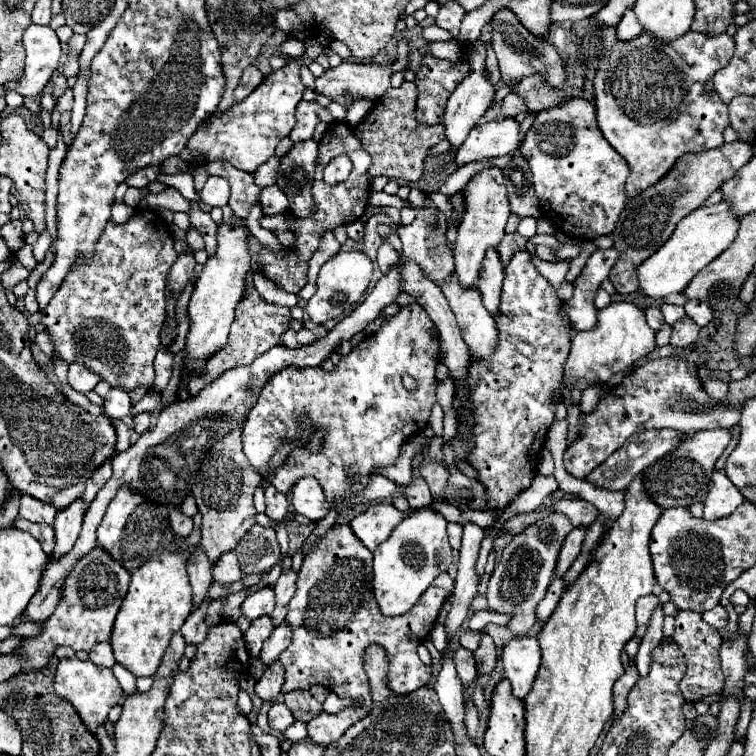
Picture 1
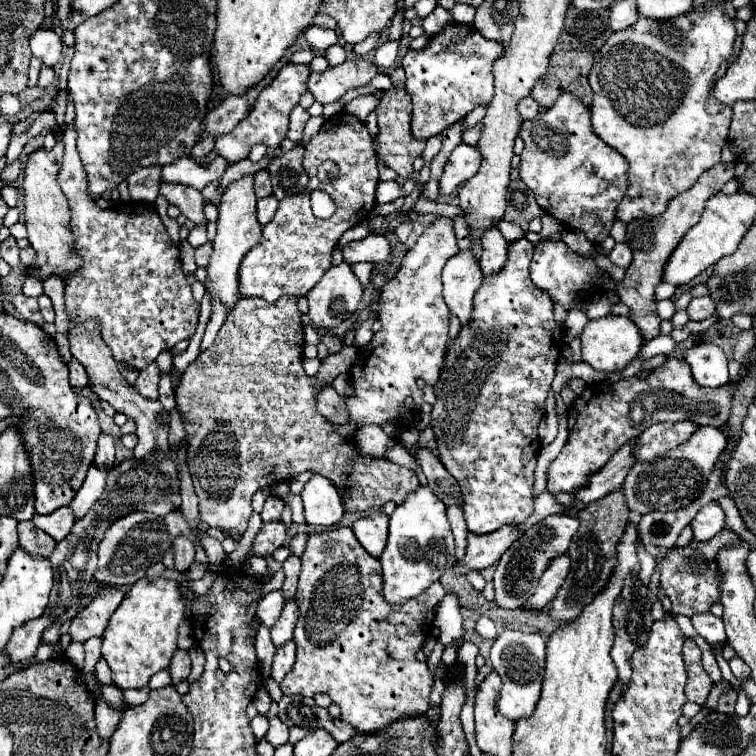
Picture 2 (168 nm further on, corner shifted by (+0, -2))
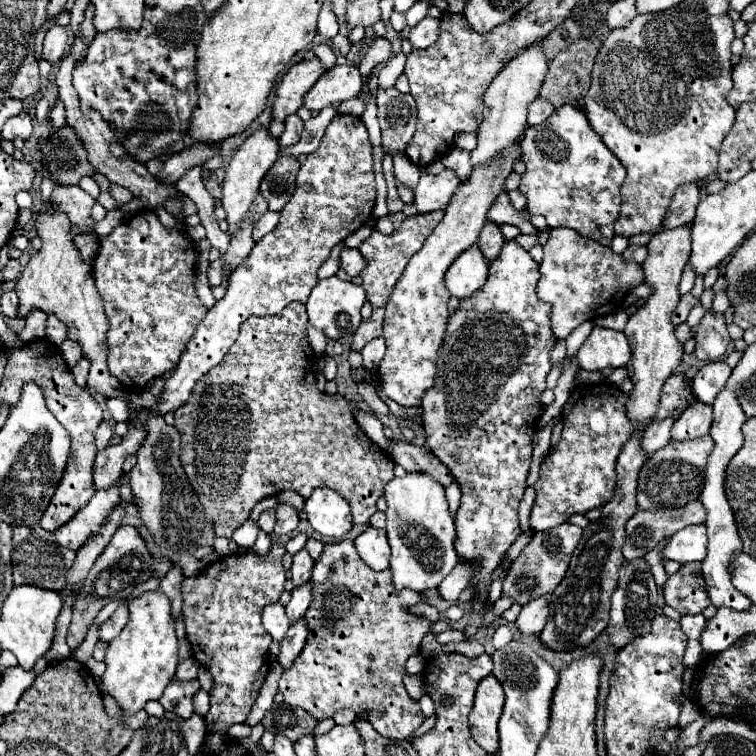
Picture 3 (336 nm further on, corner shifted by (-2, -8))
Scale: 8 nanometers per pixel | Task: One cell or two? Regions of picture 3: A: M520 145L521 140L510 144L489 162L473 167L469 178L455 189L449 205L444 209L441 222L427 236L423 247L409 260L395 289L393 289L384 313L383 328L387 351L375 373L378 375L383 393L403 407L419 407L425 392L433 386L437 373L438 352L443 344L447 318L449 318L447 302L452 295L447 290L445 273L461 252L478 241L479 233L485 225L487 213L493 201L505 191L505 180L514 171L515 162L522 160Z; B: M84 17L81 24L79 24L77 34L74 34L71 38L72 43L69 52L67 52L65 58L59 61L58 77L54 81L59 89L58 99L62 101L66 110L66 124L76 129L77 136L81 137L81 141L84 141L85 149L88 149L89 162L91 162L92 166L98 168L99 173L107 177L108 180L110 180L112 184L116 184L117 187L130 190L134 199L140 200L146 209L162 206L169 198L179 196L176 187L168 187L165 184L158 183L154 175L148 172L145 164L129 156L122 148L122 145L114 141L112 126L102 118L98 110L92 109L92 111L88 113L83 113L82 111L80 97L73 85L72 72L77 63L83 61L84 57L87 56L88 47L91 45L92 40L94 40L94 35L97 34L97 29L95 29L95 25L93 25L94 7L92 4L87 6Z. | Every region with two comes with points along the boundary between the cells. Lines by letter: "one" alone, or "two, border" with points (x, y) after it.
A: one
B: one

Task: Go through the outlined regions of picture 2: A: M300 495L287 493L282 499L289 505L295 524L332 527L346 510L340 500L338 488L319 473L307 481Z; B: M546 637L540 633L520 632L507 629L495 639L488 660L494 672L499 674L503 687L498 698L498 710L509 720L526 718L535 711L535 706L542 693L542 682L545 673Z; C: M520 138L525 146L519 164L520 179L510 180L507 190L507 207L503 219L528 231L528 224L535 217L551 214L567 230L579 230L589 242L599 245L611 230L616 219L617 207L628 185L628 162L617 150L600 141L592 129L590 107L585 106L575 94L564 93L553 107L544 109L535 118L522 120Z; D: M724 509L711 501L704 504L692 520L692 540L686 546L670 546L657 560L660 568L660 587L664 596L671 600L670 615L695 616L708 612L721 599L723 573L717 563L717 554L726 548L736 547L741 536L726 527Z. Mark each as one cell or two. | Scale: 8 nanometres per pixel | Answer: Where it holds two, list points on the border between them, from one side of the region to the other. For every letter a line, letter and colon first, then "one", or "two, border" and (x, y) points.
A: two, border (300, 495), (303, 516), (306, 522)
B: one
C: two, border (520, 178), (534, 195), (536, 203), (546, 213)
D: two, border (725, 527), (703, 541), (692, 539)

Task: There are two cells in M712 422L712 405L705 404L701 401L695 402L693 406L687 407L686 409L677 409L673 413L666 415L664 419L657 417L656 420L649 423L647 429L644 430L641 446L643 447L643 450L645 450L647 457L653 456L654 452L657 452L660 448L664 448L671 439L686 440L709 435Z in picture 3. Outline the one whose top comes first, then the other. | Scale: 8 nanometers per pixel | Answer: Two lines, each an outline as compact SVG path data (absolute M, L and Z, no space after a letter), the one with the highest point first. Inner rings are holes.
M701 401L695 402L693 406L684 409L683 415L673 425L672 440L686 440L709 435L713 422L713 407Z
M677 409L673 413L666 415L664 419L657 417L656 420L649 423L647 429L644 430L641 443L647 457L653 456L654 452L664 448L671 441L673 425L677 423L683 412L684 409Z

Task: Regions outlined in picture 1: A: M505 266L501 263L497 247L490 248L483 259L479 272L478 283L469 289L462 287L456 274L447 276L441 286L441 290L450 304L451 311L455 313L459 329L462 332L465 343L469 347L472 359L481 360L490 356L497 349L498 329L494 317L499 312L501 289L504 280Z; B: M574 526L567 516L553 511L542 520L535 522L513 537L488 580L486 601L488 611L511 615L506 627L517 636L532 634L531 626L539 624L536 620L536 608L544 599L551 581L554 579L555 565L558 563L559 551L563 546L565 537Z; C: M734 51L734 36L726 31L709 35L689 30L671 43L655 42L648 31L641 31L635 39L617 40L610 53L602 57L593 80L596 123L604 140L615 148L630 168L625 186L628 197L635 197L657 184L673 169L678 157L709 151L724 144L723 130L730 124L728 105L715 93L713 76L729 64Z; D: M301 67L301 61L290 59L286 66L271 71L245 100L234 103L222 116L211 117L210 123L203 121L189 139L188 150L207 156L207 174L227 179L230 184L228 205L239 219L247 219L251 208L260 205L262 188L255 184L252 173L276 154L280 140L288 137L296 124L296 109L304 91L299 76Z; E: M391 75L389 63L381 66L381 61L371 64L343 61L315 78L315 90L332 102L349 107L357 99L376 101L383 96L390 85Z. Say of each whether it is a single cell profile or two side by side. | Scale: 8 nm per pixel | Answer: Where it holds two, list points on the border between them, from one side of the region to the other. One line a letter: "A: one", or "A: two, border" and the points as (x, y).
A: two, border (476, 284), (482, 304), (494, 316)
B: one
C: one
D: two, border (207, 161), (220, 158), (239, 169), (251, 173)
E: one

